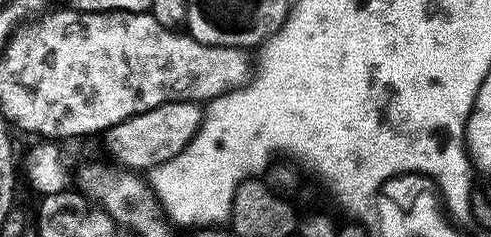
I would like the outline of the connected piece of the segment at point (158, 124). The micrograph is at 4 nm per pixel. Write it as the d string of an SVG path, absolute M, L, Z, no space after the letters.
M193 101L161 103L155 109L147 109L143 114L116 123L103 133L105 147L114 164L137 173L145 173L160 163L171 161L184 149L197 132L202 108Z

